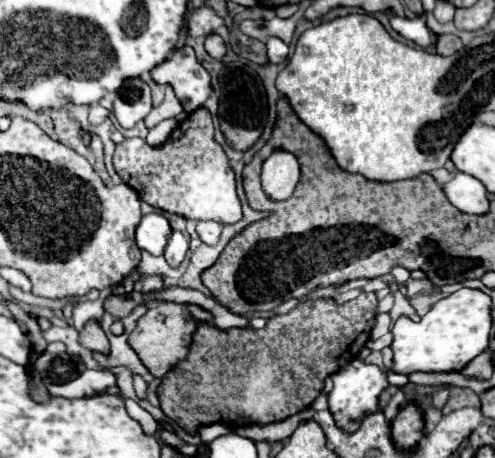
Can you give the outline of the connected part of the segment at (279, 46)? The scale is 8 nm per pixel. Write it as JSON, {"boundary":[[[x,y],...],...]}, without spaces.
{"boundary":[[[269,38],[265,44],[267,44],[267,56],[269,56],[269,62],[271,64],[279,64],[279,62],[283,62],[287,58],[289,46],[283,40]]]}

